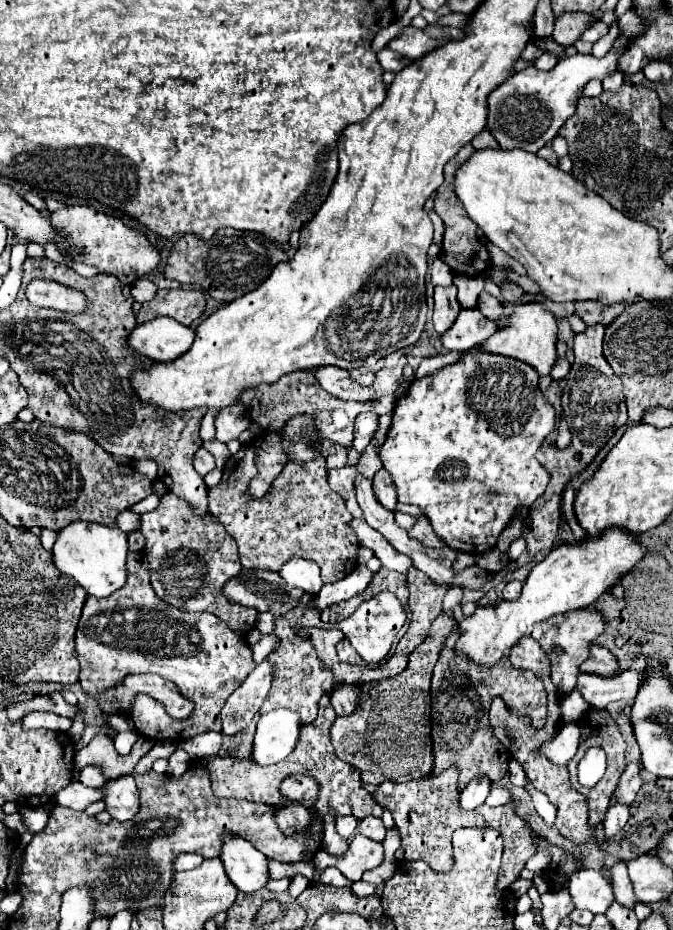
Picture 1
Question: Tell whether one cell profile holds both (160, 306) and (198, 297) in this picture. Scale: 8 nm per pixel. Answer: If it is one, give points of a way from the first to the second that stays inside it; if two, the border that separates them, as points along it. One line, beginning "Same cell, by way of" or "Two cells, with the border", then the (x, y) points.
Same cell, by way of (179, 303)

